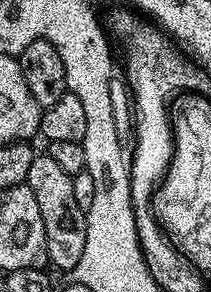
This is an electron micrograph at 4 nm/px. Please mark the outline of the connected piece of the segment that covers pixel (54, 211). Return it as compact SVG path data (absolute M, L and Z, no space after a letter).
M36 154L33 166L29 166L25 182L37 197L37 207L41 209L41 219L45 221L47 259L50 267L60 268L67 274L74 273L77 262L81 262L81 254L85 254L87 214L85 209L77 206L77 198L73 194L73 177L65 174L65 170L61 170L61 165L53 162L51 156Z

